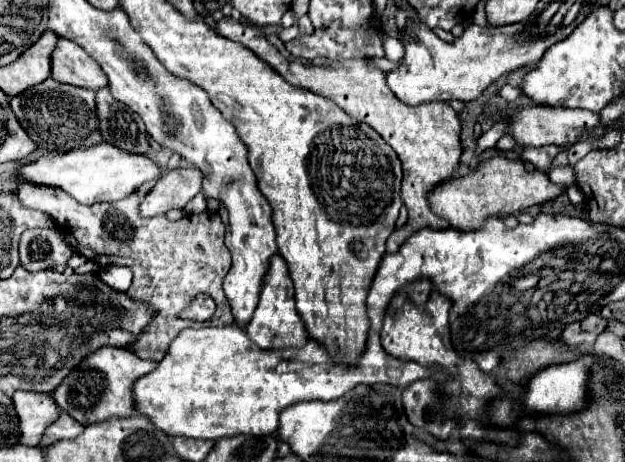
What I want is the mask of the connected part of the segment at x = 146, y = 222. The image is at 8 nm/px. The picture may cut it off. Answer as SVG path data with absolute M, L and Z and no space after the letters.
M155 180L139 186L131 196L123 200L93 206L79 204L59 188L37 188L35 184L19 184L17 196L25 208L51 216L75 252L83 254L99 266L127 266L133 270L133 282L125 294L131 300L149 304L155 316L153 322L141 330L141 336L137 336L135 342L127 346L127 350L139 358L159 362L165 356L171 338L179 332L181 320L177 318L177 312L183 310L185 302L191 302L191 298L197 294L205 292L215 300L215 326L233 324L233 314L221 288L221 282L231 268L231 254L223 244L225 224L217 212L207 210L201 214L187 214L177 222L169 222L163 214L141 218L139 204L153 186Z

